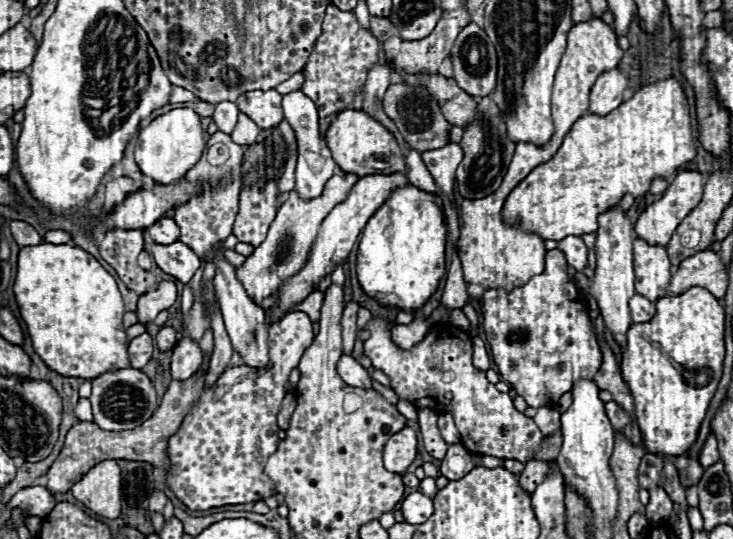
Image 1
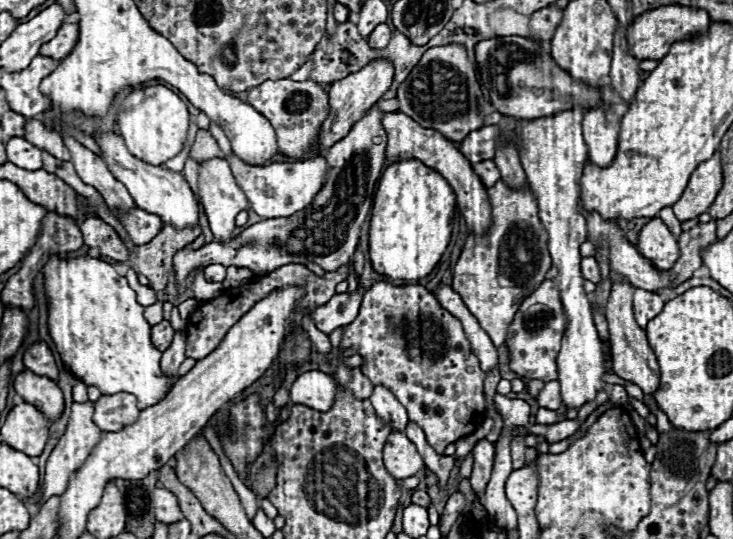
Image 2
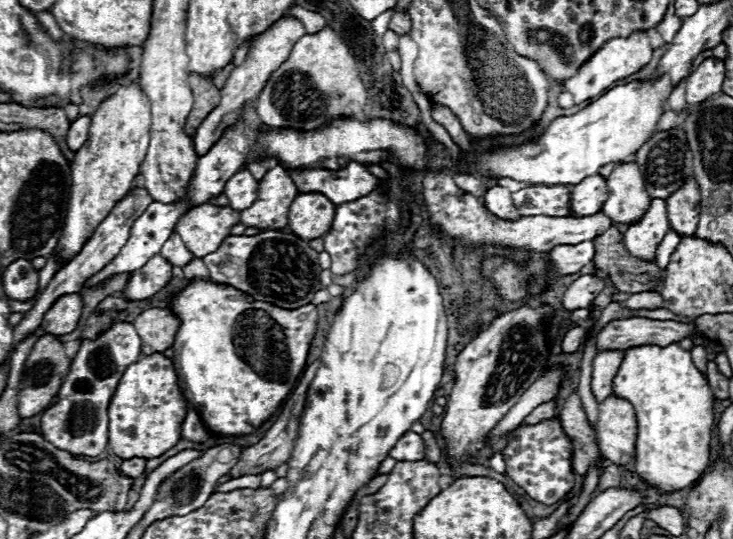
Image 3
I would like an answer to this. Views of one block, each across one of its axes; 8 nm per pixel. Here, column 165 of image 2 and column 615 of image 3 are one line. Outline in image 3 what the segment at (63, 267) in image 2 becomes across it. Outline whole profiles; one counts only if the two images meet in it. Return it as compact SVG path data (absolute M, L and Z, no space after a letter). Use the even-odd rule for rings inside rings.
M672 342L666 348L662 346L632 346L624 350L622 364L612 380L612 392L618 398L632 402L636 420L638 420L638 438L636 438L636 472L660 490L680 490L700 478L710 462L710 440L714 424L714 396L708 386L706 376L694 366L690 352L680 344Z

